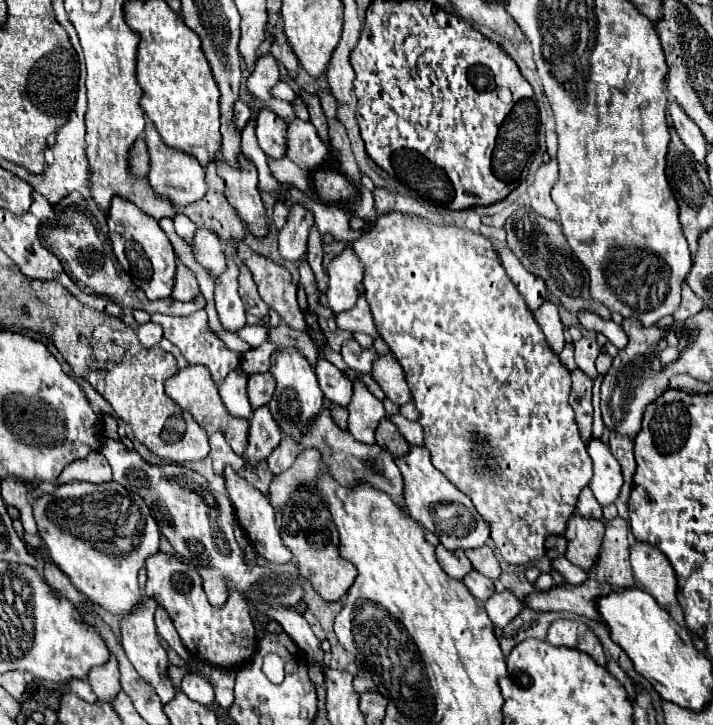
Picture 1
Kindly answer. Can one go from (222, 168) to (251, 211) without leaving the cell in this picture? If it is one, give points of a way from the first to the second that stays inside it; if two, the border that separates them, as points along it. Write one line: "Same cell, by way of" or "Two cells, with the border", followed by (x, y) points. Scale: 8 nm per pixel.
Same cell, by way of (236, 190)

